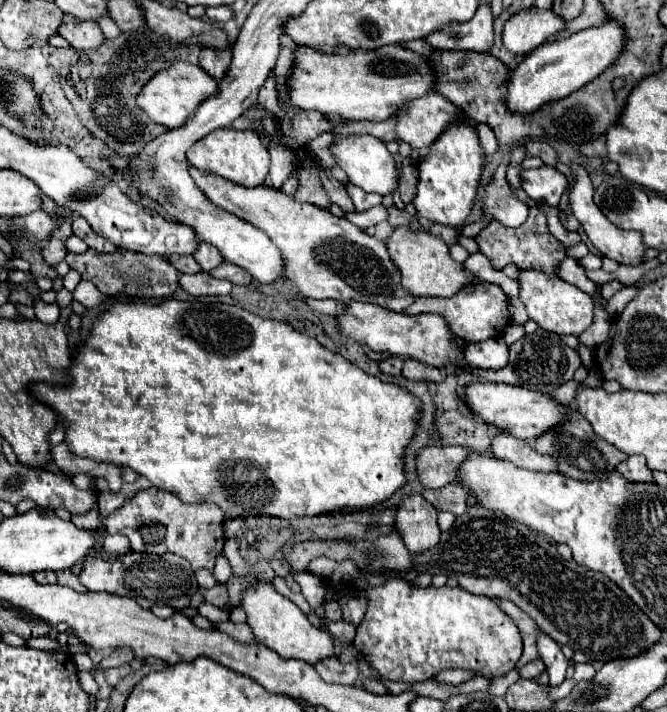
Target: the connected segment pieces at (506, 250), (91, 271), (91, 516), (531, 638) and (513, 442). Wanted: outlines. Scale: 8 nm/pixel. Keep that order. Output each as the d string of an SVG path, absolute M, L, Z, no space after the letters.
M531 210L527 222L521 224L519 228L505 228L497 222L495 224L491 222L475 236L475 242L477 242L479 250L491 260L495 270L503 270L503 266L515 264L519 270L535 268L535 270L543 270L549 274L557 274L561 262L567 258L565 246L547 230L545 216L539 210Z
M89 248L85 254L69 252L65 256L65 262L69 264L71 270L77 270L83 280L93 282L97 290L107 296L129 294L145 300L159 300L159 298L171 296L179 288L179 282L177 282L179 272L163 256L147 256L147 254L129 252L129 250L115 250L111 254L101 254Z
M93 508L89 514L85 514L85 516L73 516L71 518L71 522L75 524L75 526L79 526L79 528L95 528L95 526L99 526L99 512L97 512L97 508Z
M493 598L493 600L495 600L495 604L515 622L515 626L517 626L519 632L521 632L521 638L523 638L523 656L519 658L519 664L517 664L517 668L521 668L523 664L527 664L527 662L531 662L531 660L537 658L535 636L537 636L539 628L537 628L537 624L535 624L521 608L517 608L513 602L503 600L503 598Z
M501 432L491 442L491 452L499 460L509 460L519 468L535 470L535 472L555 472L557 464L551 456L537 454L527 442L513 438L507 432Z

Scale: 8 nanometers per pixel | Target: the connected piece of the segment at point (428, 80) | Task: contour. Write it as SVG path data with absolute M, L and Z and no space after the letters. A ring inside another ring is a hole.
M397 44L377 50L349 50L335 46L333 54L311 46L297 46L295 60L285 76L287 102L293 108L317 110L327 118L341 120L387 120L409 100L433 90L433 74L427 58Z

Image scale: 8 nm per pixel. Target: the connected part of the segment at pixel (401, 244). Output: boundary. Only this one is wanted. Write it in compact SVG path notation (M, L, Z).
M399 226L393 230L385 244L395 268L399 268L403 288L407 288L407 292L413 292L413 296L453 296L467 282L475 280L475 276L465 272L459 262L451 260L449 246L441 238L423 232L417 234L405 226Z

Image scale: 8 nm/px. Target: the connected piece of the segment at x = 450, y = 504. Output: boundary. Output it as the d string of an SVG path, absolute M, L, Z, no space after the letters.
M451 482L439 490L425 490L423 498L427 502L431 502L435 506L435 510L439 510L439 512L447 510L455 516L461 516L467 510L467 506L465 506L467 490L463 486L459 486L457 482Z

